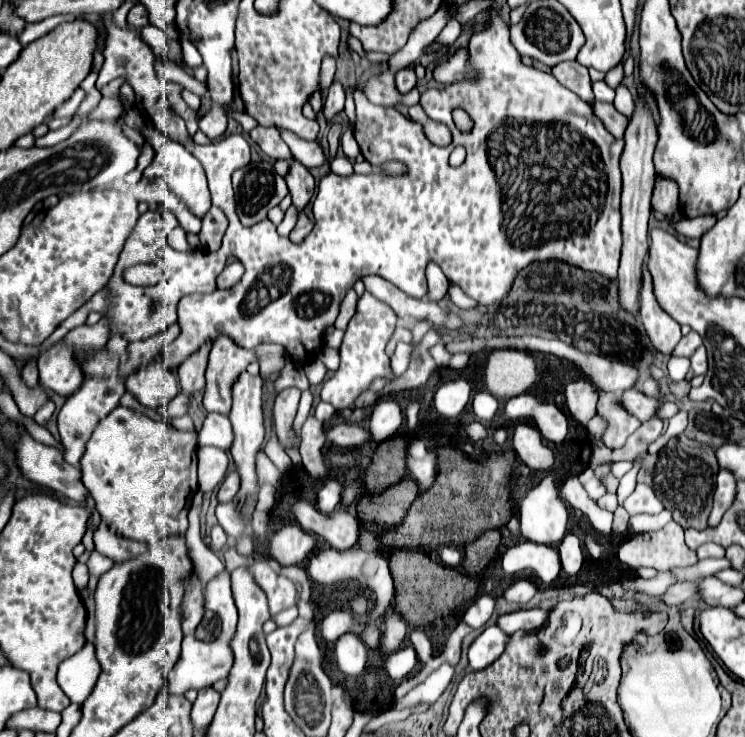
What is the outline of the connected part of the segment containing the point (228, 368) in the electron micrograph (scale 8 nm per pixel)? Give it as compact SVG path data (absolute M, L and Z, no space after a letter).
M217 336L217 340L213 340L203 398L203 406L207 412L219 412L225 416L229 414L231 386L253 360L257 360L255 354L237 346L233 340L229 340L229 336Z

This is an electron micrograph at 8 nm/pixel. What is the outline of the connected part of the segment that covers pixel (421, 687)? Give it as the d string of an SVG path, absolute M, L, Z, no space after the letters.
M441 664L435 672L431 672L431 676L427 676L421 684L417 684L403 702L407 704L415 704L415 702L429 702L433 704L443 692L445 688L449 686L449 682L453 680L453 674L455 674L455 666L451 664Z

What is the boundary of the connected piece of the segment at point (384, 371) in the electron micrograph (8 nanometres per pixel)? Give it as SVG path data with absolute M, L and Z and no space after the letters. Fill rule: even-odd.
M365 292L359 298L357 312L349 322L349 328L345 332L343 344L341 344L341 366L337 368L335 374L331 374L321 388L321 400L333 404L335 410L345 410L353 408L355 398L371 386L375 378L391 378L391 364L389 356L385 354L385 344L389 342L393 330L395 330L397 316L395 312L383 304L381 300L375 300L369 292Z

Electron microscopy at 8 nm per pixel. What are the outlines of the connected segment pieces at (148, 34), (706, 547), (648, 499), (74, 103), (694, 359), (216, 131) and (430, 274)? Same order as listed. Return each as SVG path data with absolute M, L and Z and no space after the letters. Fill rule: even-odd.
M149 24L149 26L145 26L143 30L141 30L141 38L151 46L151 50L157 54L157 56L163 56L163 58L167 58L169 54L167 54L167 36L157 28L157 26L153 26L153 24Z
M703 544L697 548L697 558L703 560L703 558L723 558L725 556L725 548L721 548L719 544Z
M637 486L633 490L633 494L625 500L625 508L627 512L633 516L633 514L657 514L661 512L661 502L657 500L653 488L649 486Z
M78 88L73 96L71 96L71 100L67 100L65 104L61 104L61 108L57 108L57 110L51 114L51 118L67 118L67 116L73 116L73 114L77 112L77 106L81 104L83 96L85 96L85 91Z
M701 346L693 356L691 356L691 370L695 374L705 374L707 372L707 354L705 354L705 346Z
M211 106L209 112L199 118L199 130L203 130L211 140L221 136L225 132L225 128L227 128L227 112L225 112L225 108Z
M429 264L427 266L427 280L429 280L429 292L427 292L427 298L431 302L439 302L447 290L449 290L449 282L445 278L445 274L441 272L441 268L437 264Z

